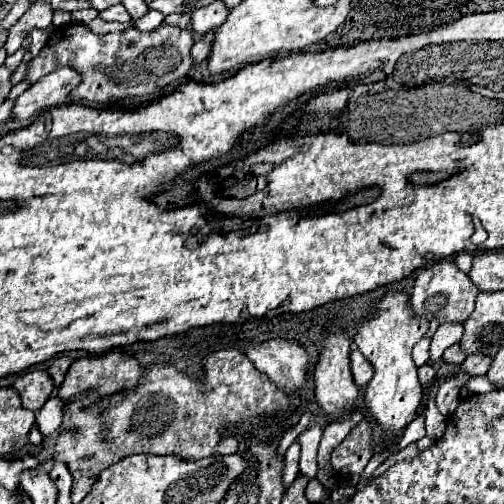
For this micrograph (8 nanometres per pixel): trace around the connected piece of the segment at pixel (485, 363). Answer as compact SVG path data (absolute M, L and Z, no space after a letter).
M476 352L476 354L470 354L466 358L466 362L460 366L460 374L468 372L472 376L482 376L482 374L486 374L490 370L490 364L492 364L490 356L484 356L484 354Z

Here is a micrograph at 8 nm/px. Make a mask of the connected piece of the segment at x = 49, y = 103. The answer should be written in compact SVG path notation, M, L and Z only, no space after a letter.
M58 68L48 76L42 76L36 84L32 84L20 98L16 98L16 106L12 116L18 120L32 118L42 110L62 106L68 94L82 82L82 76L74 72L74 68Z

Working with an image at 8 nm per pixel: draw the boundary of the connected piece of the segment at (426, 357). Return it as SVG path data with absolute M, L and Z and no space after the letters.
M422 338L416 346L414 346L414 362L418 364L418 366L422 366L422 364L428 364L430 362L430 352L428 352L428 348L430 348L430 338Z

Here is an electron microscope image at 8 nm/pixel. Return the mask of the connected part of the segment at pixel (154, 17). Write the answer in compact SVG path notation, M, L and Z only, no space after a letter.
M150 10L148 14L144 14L144 16L138 18L138 20L130 20L132 28L136 28L136 30L140 30L140 32L156 30L162 22L164 22L164 16L162 16L160 12L154 12L154 10Z

